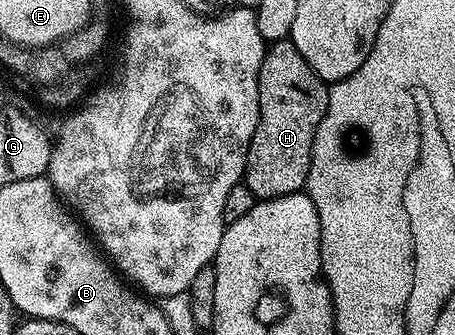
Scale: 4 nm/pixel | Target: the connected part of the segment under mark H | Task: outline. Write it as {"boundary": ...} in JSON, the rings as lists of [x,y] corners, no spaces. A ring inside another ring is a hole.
{"boundary":[[[292,39],[272,41],[265,49],[263,66],[259,66],[259,126],[249,143],[243,183],[257,200],[274,200],[287,194],[295,194],[305,187],[305,179],[311,166],[311,154],[315,142],[315,130],[323,122],[327,110],[330,85],[315,74],[315,70],[299,54]]]}

